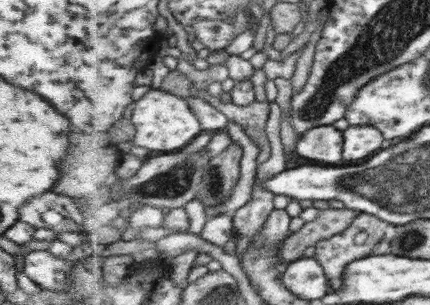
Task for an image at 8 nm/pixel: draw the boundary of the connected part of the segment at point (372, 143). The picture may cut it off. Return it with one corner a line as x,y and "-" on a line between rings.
348,126
344,131
345,160
361,160
383,148
385,138
376,126

